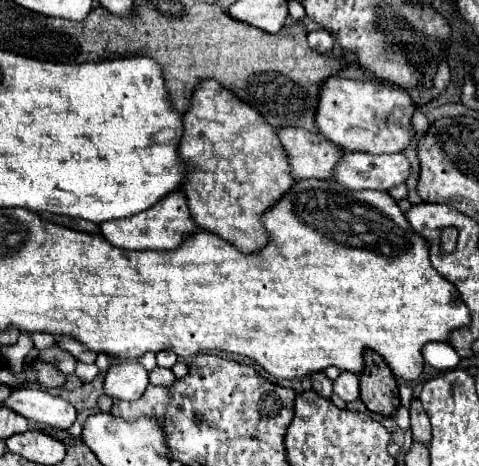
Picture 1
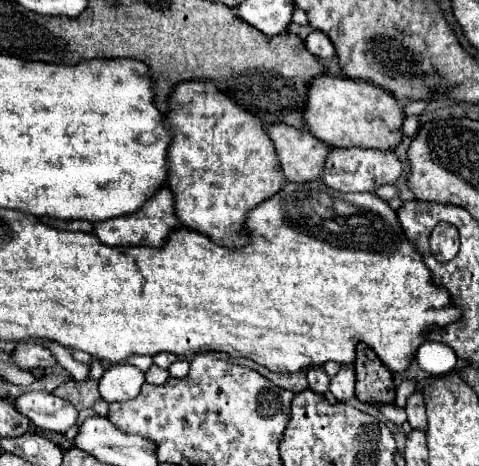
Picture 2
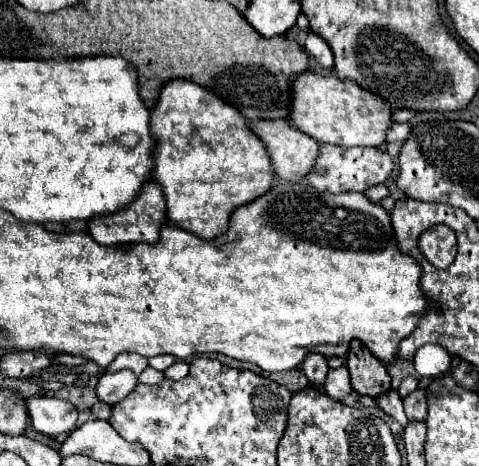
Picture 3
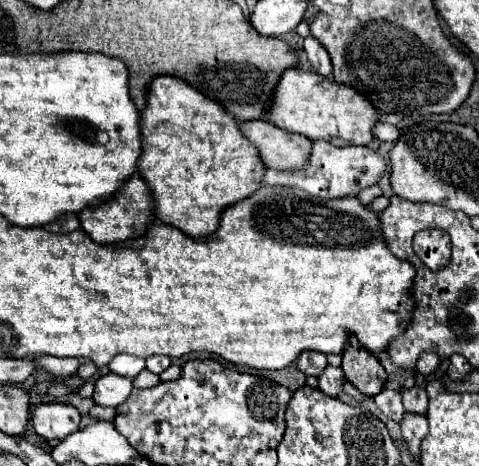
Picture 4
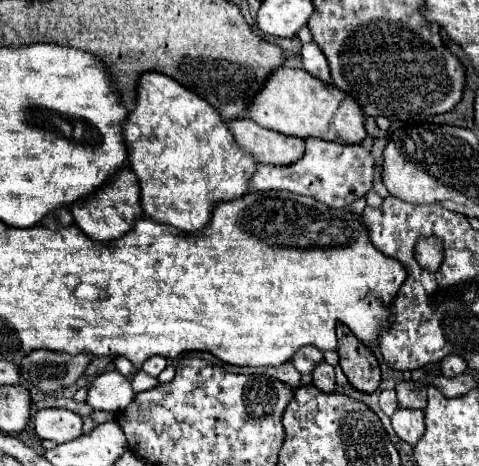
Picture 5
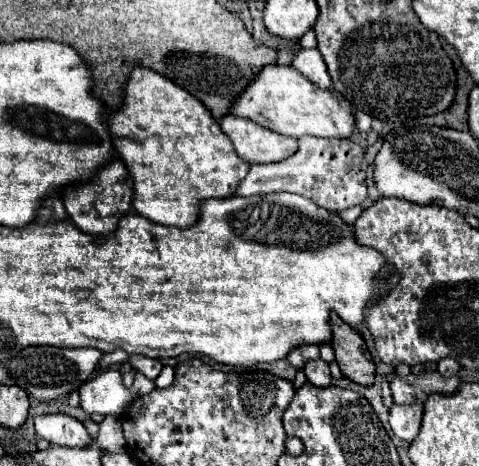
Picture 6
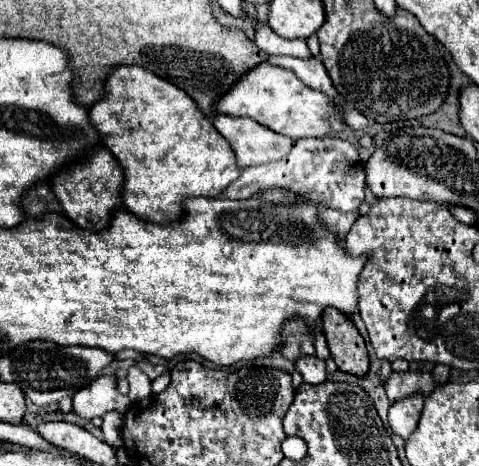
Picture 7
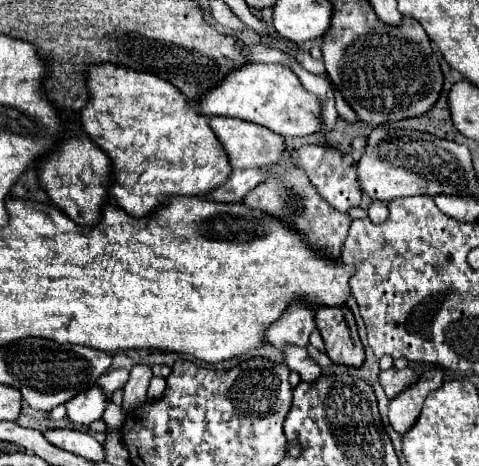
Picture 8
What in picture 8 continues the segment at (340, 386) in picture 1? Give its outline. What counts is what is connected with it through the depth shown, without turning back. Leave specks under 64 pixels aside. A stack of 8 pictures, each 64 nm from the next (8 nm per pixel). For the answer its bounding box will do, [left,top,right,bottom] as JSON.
[282,344,322,382]

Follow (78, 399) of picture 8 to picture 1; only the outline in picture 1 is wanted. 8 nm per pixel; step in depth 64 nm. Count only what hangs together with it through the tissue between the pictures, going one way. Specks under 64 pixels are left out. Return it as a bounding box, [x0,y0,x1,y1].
[104,362,148,400]

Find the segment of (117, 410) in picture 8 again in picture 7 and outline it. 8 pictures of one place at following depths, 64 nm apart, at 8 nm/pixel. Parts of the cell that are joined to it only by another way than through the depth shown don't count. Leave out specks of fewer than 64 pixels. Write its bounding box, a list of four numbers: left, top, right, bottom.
[102,412,122,448]

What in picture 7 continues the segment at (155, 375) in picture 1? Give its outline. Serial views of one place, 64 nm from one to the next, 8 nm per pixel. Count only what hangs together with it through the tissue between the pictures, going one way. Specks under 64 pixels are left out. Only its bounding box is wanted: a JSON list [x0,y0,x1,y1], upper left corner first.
[128,366,150,402]

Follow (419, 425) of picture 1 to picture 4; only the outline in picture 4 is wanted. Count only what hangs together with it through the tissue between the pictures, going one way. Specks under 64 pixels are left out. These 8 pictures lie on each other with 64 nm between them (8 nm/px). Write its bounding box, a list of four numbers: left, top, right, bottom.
[400,386,426,414]

